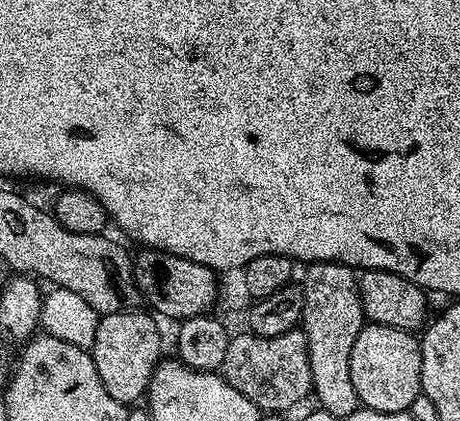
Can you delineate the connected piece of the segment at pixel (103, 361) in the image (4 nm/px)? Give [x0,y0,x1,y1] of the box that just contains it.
[89,308,161,404]

